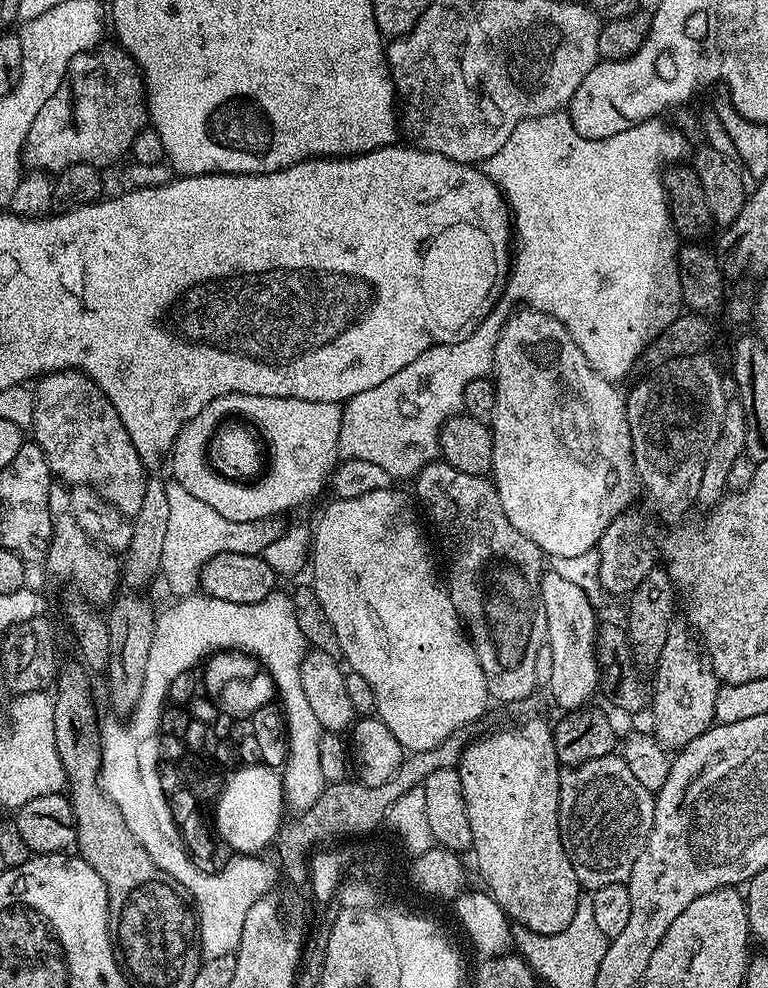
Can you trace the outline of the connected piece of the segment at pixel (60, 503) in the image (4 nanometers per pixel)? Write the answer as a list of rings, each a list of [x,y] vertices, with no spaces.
[[[60,482],[50,486],[50,522],[52,523],[52,541],[46,567],[52,576],[60,580],[69,580],[80,591],[81,601],[87,601],[95,606],[108,606],[116,599],[118,589],[122,584],[122,564],[117,553],[91,540],[78,524],[74,516],[72,488]]]

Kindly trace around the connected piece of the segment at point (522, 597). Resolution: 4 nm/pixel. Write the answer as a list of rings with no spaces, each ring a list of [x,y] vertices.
[[[433,462],[416,473],[414,483],[415,499],[428,511],[448,551],[446,587],[478,654],[482,674],[486,674],[488,695],[493,701],[516,704],[537,691],[534,665],[537,651],[548,639],[546,606],[540,597],[545,553],[510,526],[488,476],[466,474],[449,464]]]

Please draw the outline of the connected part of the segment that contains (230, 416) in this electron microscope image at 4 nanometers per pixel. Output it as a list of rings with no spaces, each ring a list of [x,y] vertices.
[[[228,411],[216,419],[204,439],[203,463],[212,476],[224,483],[240,488],[259,487],[275,468],[278,448],[279,439],[269,424],[255,420],[249,413]]]

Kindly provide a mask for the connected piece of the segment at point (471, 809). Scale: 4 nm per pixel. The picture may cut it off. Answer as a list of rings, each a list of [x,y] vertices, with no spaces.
[[[528,720],[525,724],[516,724],[513,728],[504,728],[501,732],[492,732],[481,735],[473,740],[461,754],[458,771],[462,778],[462,798],[466,798],[466,814],[470,818],[470,834],[472,835],[471,851],[476,852],[476,868],[484,879],[483,887],[491,893],[493,899],[500,904],[508,919],[519,927],[529,928],[538,934],[558,934],[570,926],[570,918],[574,918],[574,910],[578,910],[578,902],[582,895],[582,889],[578,878],[574,874],[574,866],[564,849],[564,843],[560,837],[560,774],[562,765],[558,754],[554,750],[554,738],[552,737],[553,725],[544,720]]]

